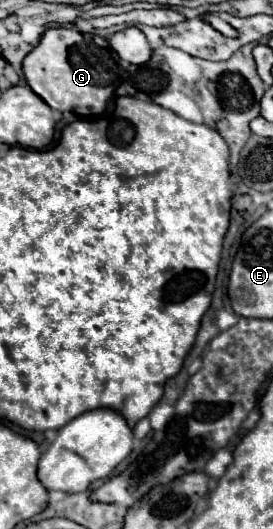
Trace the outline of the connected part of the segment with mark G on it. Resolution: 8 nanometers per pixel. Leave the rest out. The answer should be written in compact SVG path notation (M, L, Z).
M51 28L25 56L23 75L26 83L21 86L31 86L31 90L53 110L75 112L77 116L97 116L105 110L119 84L119 76L111 68L119 68L119 64L105 38L69 28Z

